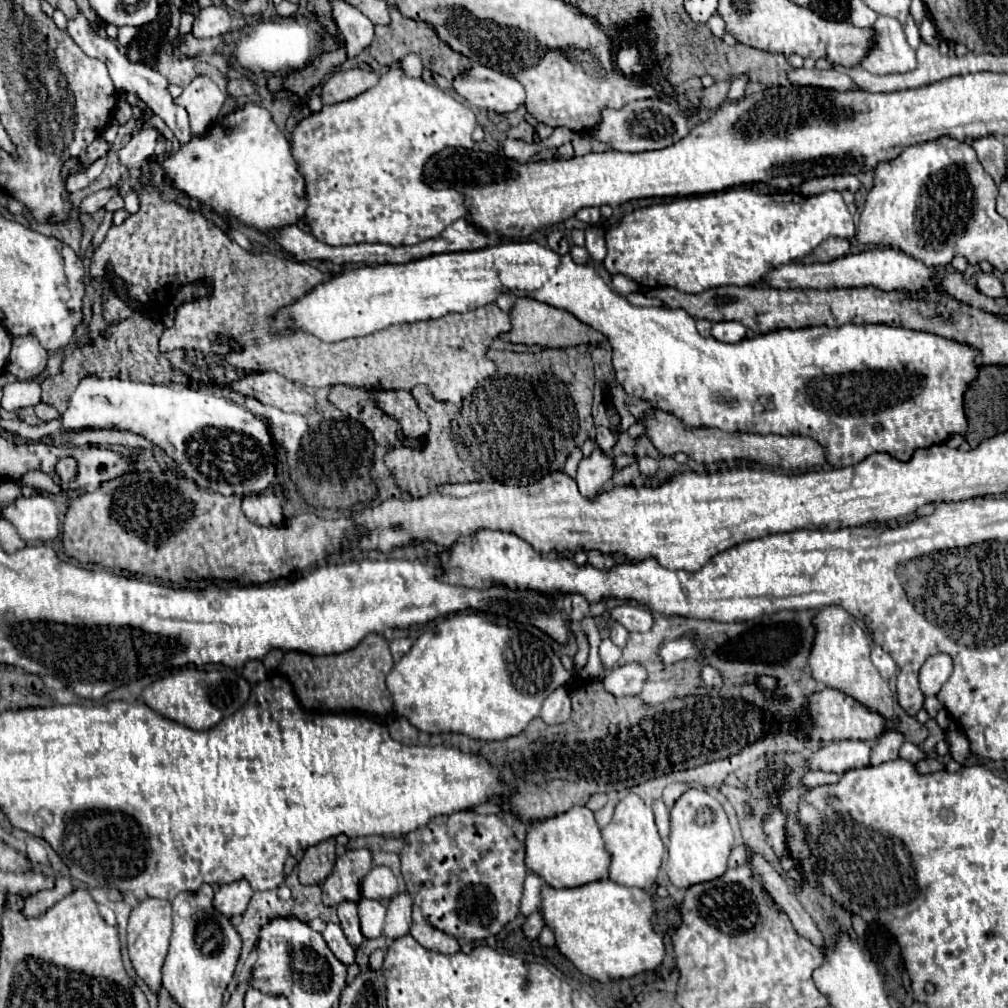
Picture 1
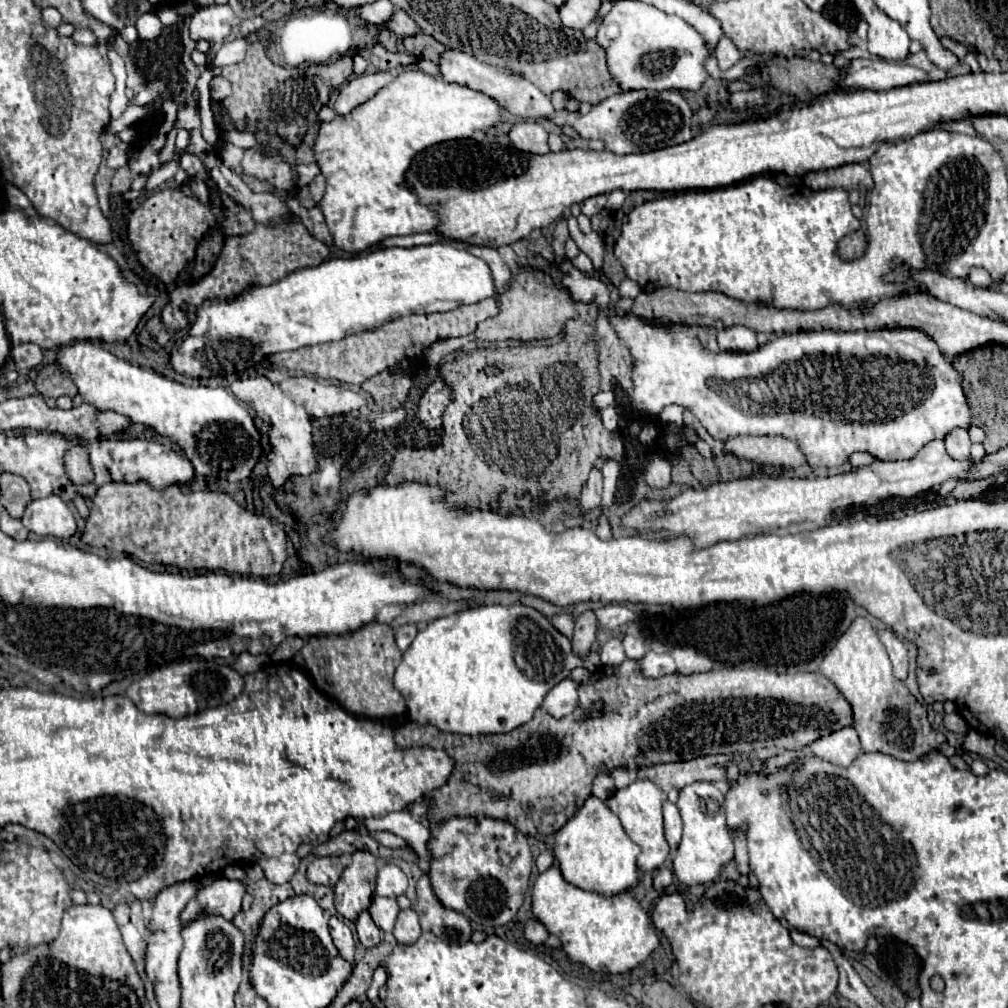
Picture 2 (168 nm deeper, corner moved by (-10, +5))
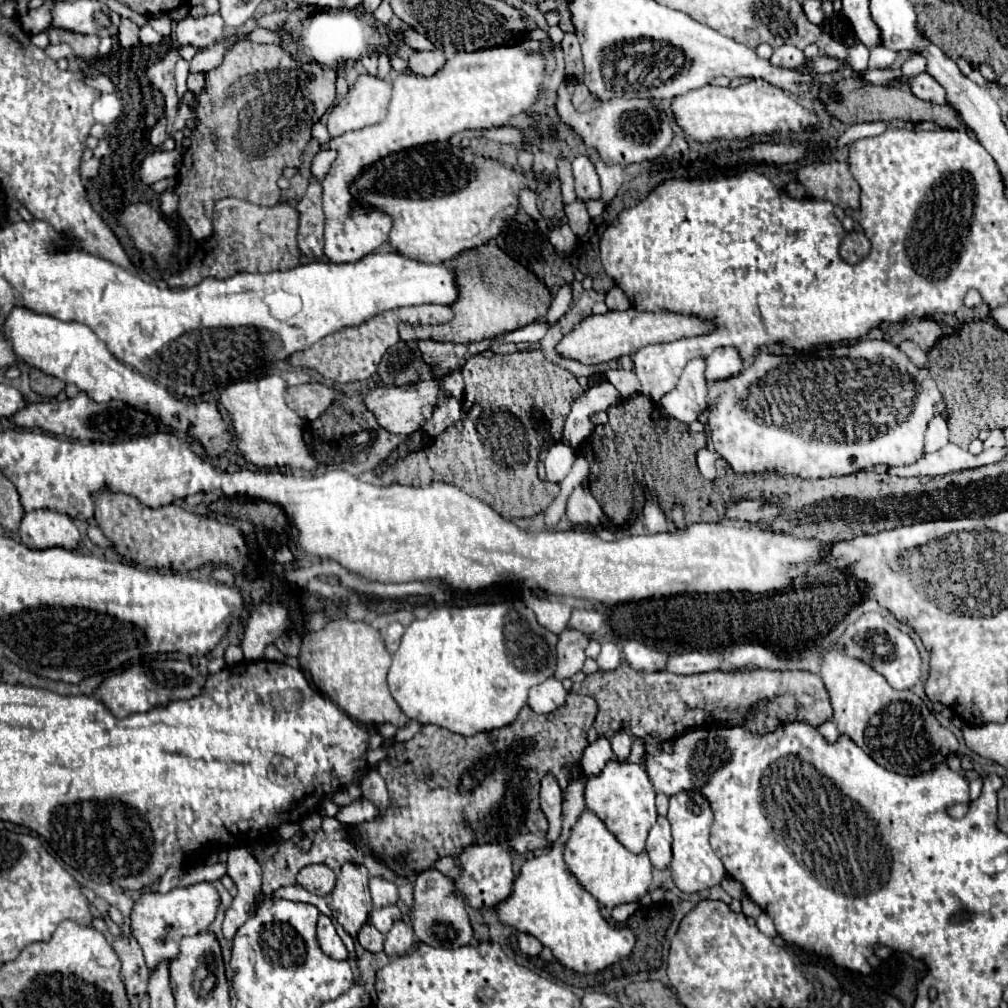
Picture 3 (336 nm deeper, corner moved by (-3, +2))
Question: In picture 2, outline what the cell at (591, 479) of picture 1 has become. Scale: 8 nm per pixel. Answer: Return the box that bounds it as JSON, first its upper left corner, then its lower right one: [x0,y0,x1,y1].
[580,468,602,510]

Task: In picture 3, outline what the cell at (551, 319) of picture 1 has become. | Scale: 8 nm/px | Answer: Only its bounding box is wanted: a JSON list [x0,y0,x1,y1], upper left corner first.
[399,243,551,343]

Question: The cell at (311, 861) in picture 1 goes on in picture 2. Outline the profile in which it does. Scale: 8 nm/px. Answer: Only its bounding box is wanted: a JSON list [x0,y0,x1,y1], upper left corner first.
[308,856,342,886]

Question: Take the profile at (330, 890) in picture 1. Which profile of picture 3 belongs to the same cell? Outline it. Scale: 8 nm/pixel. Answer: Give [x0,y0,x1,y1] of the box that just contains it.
[329,863,371,939]

